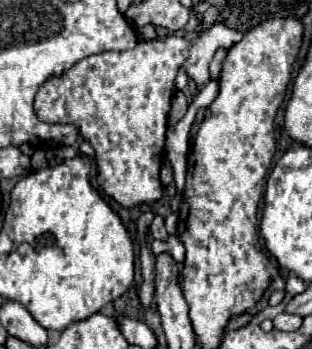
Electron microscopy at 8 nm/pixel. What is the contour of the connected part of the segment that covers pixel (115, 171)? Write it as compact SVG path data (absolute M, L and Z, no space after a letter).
M166 35L154 41L140 41L132 51L108 51L90 55L68 71L44 81L34 97L36 117L44 123L74 123L82 137L94 147L98 161L98 183L112 195L122 207L134 207L136 203L158 201L162 197L162 185L158 179L164 159L164 133L168 127L170 99L174 93L174 79L180 65L186 65L186 73L196 81L196 89L204 89L210 83L208 63L200 63L200 53L190 53L192 43L182 43L182 37Z

